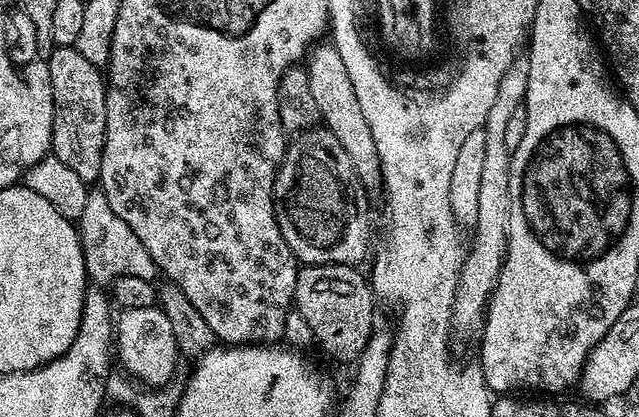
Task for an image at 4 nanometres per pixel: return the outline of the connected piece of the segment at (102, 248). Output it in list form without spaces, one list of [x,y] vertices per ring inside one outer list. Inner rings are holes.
[[[101,188],[91,189],[87,193],[84,212],[80,212],[76,225],[78,239],[82,241],[86,276],[95,287],[109,287],[120,276],[140,276],[151,280],[159,277],[158,265],[152,256],[148,256],[148,248],[144,248],[136,232],[132,232],[132,228],[128,228],[128,224],[124,224],[116,212],[112,212],[112,204],[108,204],[108,196],[104,196]]]

